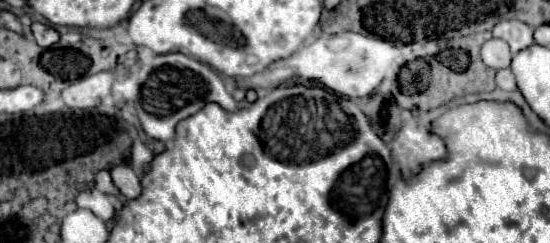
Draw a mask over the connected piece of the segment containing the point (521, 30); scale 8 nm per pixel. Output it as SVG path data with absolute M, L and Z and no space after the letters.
M500 21L492 29L492 35L498 39L504 39L510 45L512 53L518 53L518 51L530 47L534 43L532 33L534 33L534 29L522 21Z

